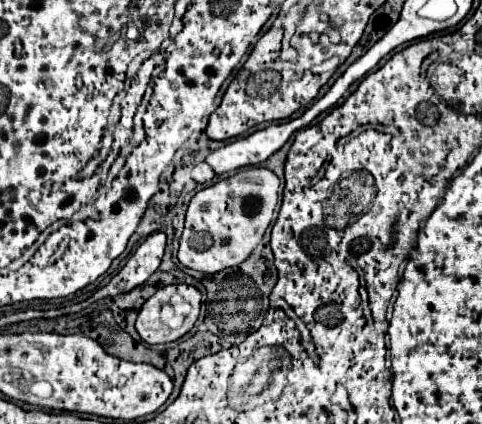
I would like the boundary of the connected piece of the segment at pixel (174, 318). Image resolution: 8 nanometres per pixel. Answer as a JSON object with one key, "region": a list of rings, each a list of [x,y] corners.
{"region":[[[175,284],[159,288],[143,306],[137,316],[137,332],[143,342],[147,344],[165,344],[179,340],[183,334],[187,334],[197,318],[199,318],[199,306],[201,306],[201,292],[187,284]]]}

